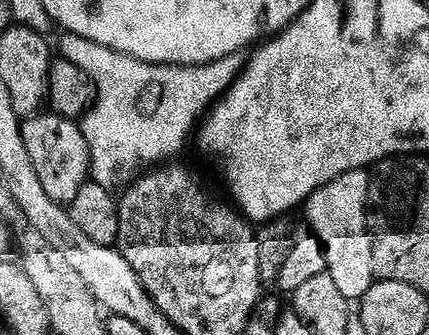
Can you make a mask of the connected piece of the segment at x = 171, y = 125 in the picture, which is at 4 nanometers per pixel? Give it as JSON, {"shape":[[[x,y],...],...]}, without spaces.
{"shape":[[[64,33],[61,37],[60,55],[81,68],[95,85],[95,105],[83,115],[81,125],[83,139],[89,144],[91,153],[90,177],[106,187],[117,181],[119,173],[130,166],[139,166],[142,162],[159,164],[170,159],[167,158],[170,154],[177,153],[186,144],[191,129],[193,134],[204,115],[235,82],[245,65],[244,55],[238,53],[204,66],[159,66],[156,62],[142,62],[128,54],[110,50],[76,34]]]}

